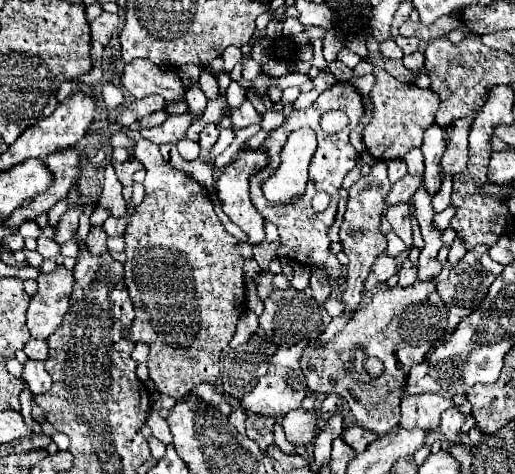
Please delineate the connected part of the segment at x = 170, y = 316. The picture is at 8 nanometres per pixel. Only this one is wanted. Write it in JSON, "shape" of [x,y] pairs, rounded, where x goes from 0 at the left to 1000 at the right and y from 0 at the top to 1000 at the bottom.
{"shape":[[[247,266],[235,270],[262,300],[262,338],[270,338],[282,359],[282,422],[262,439],[247,481],[243,481],[243,603],[262,646],[262,675],[254,688],[254,709],[289,726],[293,743],[285,755],[289,793],[301,802],[309,827],[355,840],[383,810],[417,810],[425,802],[429,743],[449,722],[456,705],[460,675],[476,650],[476,586],[472,586],[472,544],[456,527],[456,502],[429,477],[414,447],[414,426],[406,405],[351,359],[336,359],[317,342],[309,308],[274,291],[266,274]]]}

